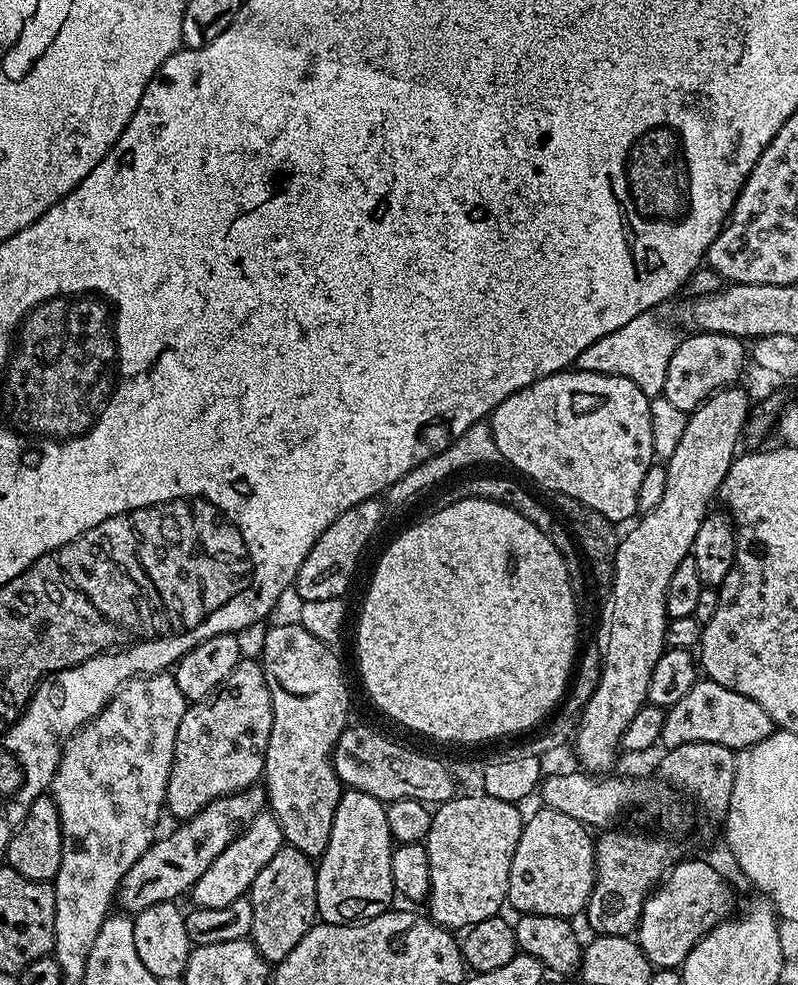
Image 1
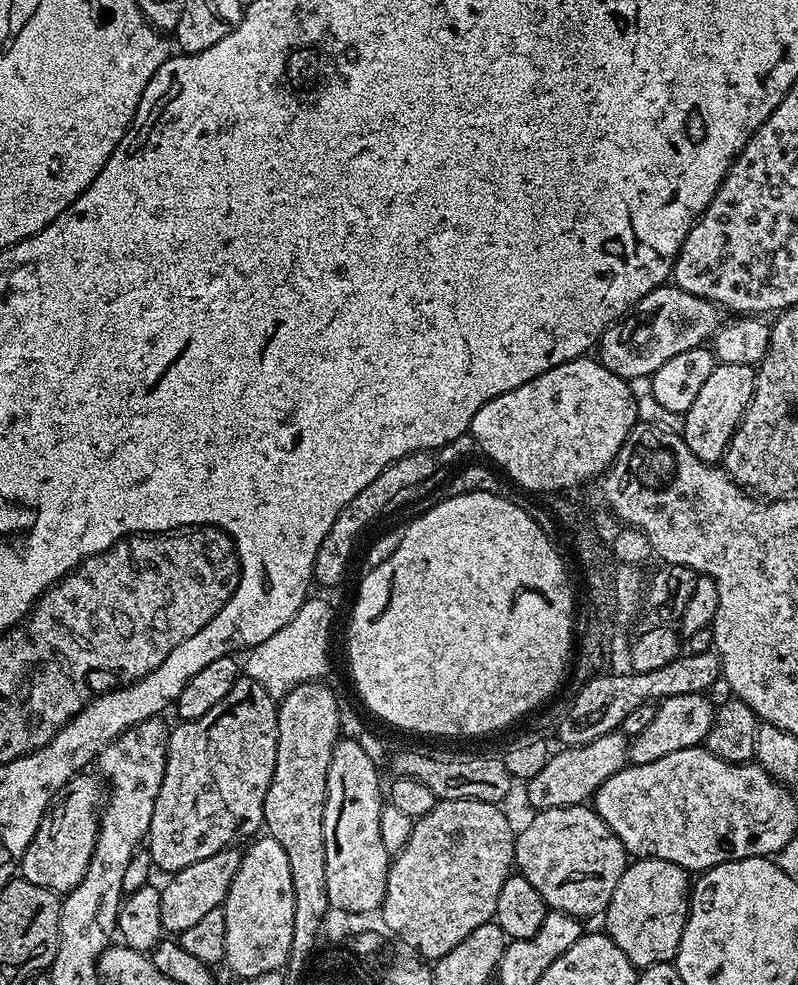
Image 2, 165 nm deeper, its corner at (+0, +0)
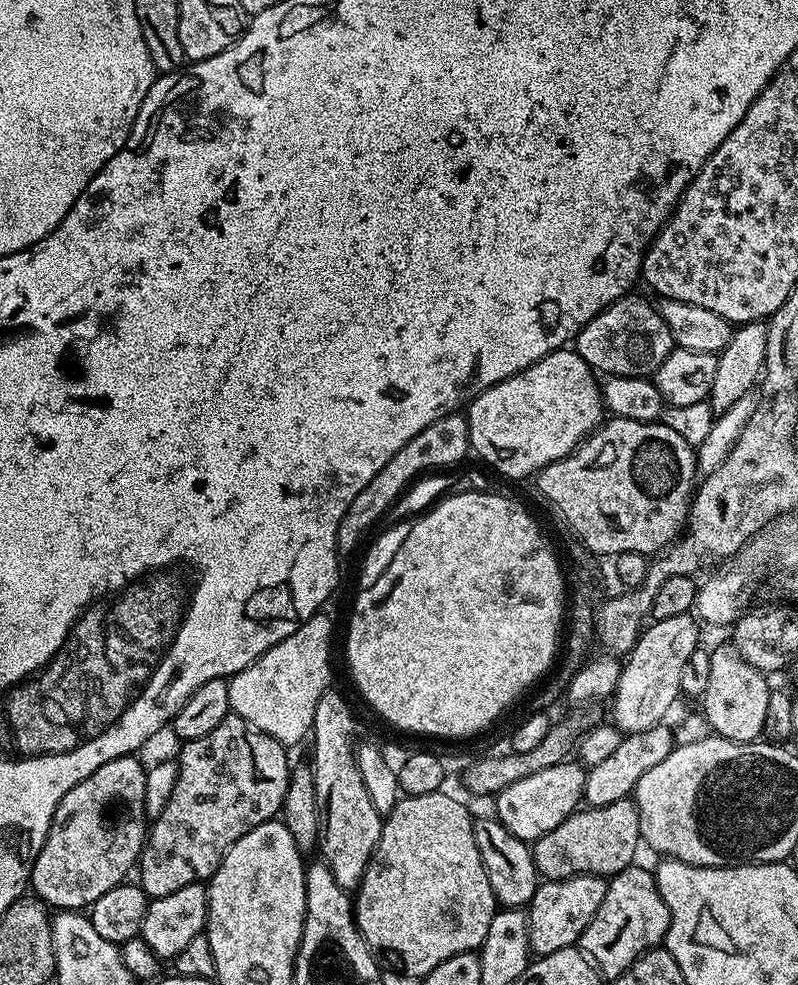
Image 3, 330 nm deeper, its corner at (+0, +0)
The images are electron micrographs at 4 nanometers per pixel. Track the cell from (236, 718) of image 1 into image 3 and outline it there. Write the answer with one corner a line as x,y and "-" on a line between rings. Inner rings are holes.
235,714
222,718
222,722
218,722
218,726
214,726
214,730
210,730
210,734
206,734
206,738
185,740
179,747
178,763
180,769
178,770
178,782
174,782
174,794
170,794
170,802
166,802
166,810
162,810
162,814
151,821
148,839
144,841
144,851
141,852
138,861
138,873
140,872
138,883
140,889
154,900
166,898
166,894
174,894
174,890
182,890
182,886
204,884
211,880
218,870
222,858
228,853
230,846
234,846
234,842
238,842
238,838
250,834
250,830
254,830
254,826
262,826
262,822
273,819
281,811
290,777
289,749
272,738
270,734
259,732
258,729

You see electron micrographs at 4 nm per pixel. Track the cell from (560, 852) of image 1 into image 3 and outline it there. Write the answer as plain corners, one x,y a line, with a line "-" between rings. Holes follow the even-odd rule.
631,799
610,802
610,806
601,808
581,807
573,812
566,822
554,826
542,838
538,838
531,845
532,857
536,863
536,871
544,880
565,880
571,876
603,876
611,878
626,870
637,859
636,847
641,847
640,811
636,809

